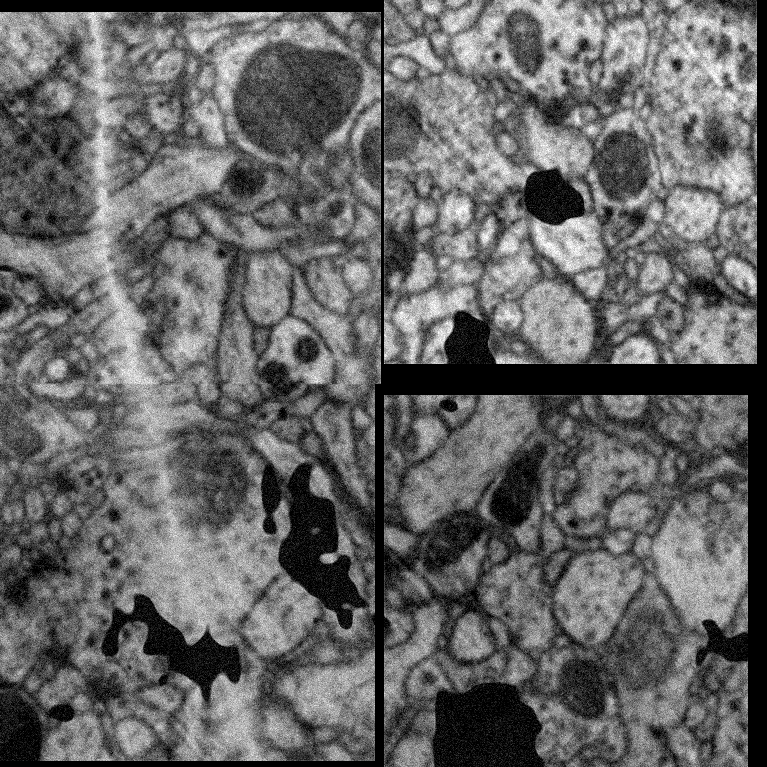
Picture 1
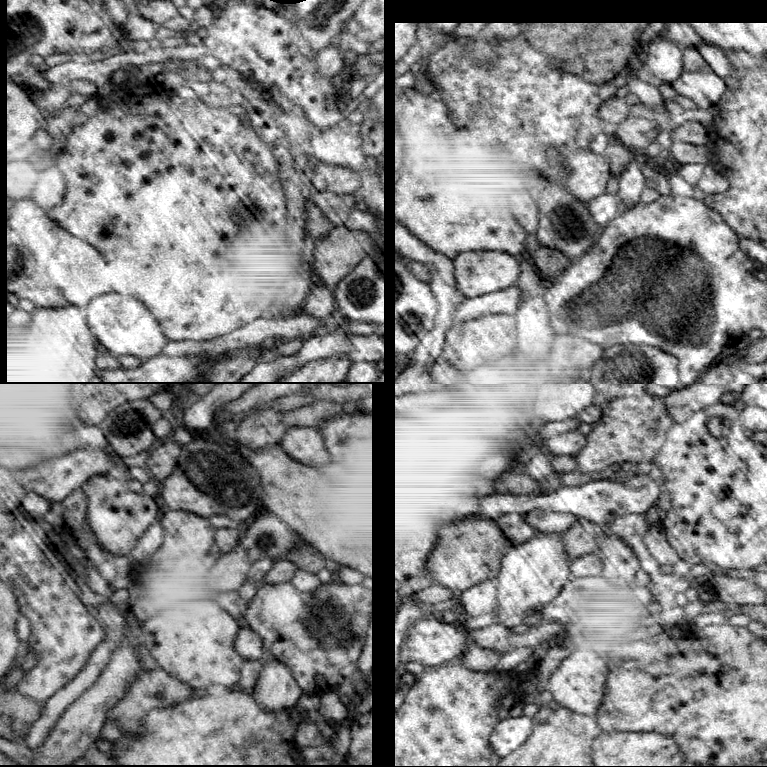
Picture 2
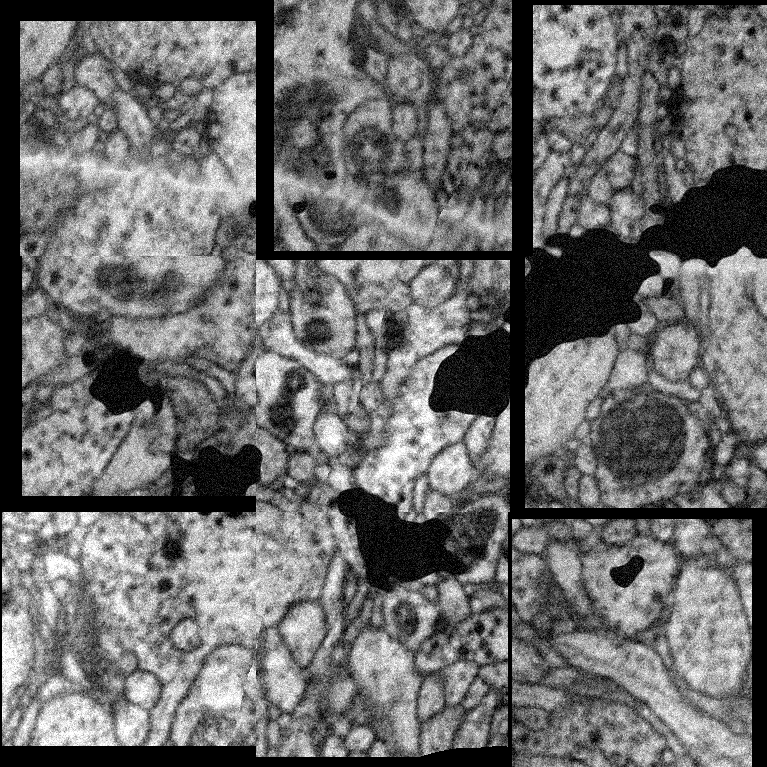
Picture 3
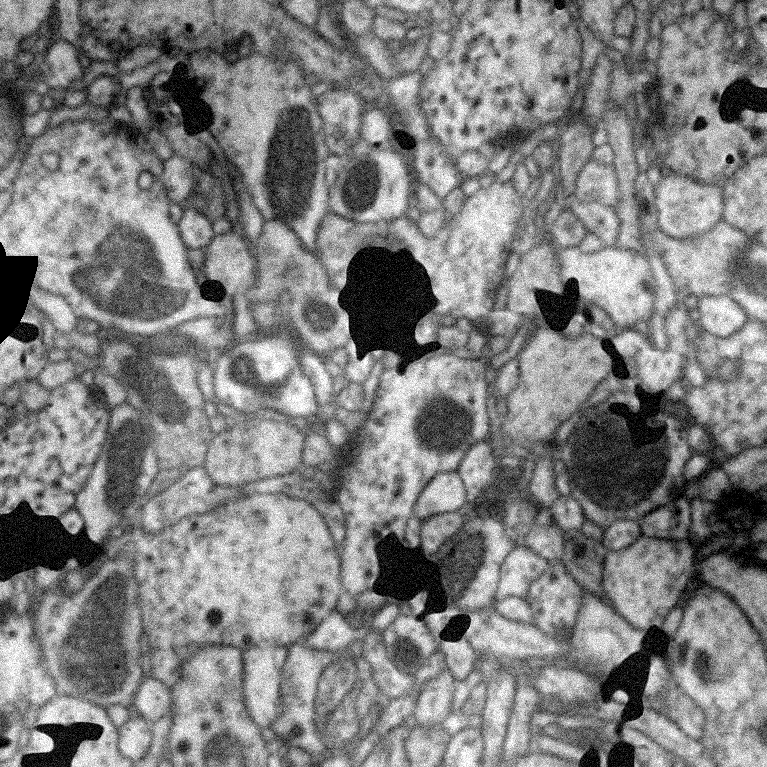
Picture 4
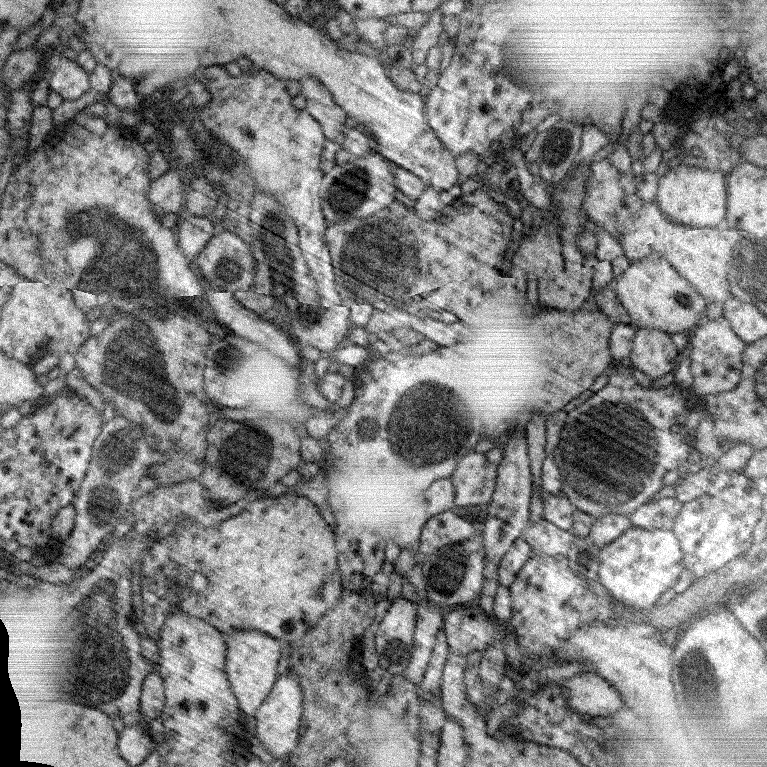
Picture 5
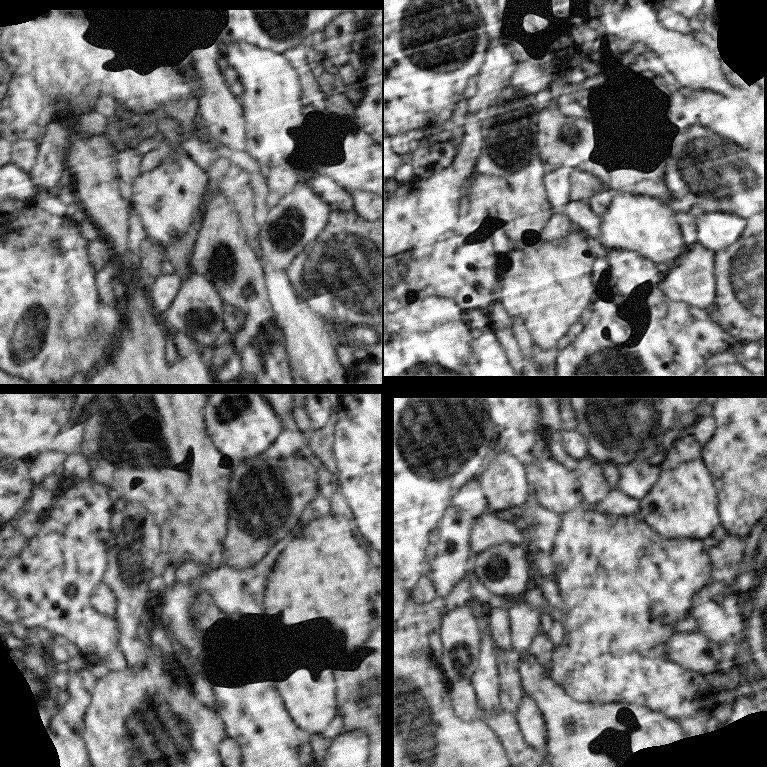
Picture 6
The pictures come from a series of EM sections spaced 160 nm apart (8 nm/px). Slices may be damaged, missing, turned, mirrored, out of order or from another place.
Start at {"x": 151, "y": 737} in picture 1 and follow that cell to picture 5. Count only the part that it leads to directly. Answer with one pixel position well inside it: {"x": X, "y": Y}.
{"x": 136, "y": 744}

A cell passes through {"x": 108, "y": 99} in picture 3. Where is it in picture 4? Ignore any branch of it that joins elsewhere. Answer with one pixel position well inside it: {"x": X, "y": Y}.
{"x": 68, "y": 7}

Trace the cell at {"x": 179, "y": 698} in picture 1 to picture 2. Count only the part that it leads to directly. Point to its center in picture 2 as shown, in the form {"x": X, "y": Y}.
{"x": 48, "y": 194}

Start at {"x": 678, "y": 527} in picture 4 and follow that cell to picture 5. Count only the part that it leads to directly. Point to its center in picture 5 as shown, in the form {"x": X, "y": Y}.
{"x": 662, "y": 514}

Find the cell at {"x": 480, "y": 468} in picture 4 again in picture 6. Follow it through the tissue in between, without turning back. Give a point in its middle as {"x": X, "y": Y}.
{"x": 505, "y": 482}

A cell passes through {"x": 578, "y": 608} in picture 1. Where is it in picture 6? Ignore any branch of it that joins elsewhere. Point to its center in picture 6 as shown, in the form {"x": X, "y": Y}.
{"x": 684, "y": 502}

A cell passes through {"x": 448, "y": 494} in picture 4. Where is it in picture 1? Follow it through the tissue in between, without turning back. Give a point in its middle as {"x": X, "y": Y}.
{"x": 427, "y": 433}

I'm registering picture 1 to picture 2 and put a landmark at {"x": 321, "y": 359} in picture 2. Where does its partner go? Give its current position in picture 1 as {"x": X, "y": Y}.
{"x": 342, "y": 432}

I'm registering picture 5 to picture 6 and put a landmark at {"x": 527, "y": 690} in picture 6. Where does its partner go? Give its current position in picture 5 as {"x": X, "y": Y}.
{"x": 442, "y": 702}

